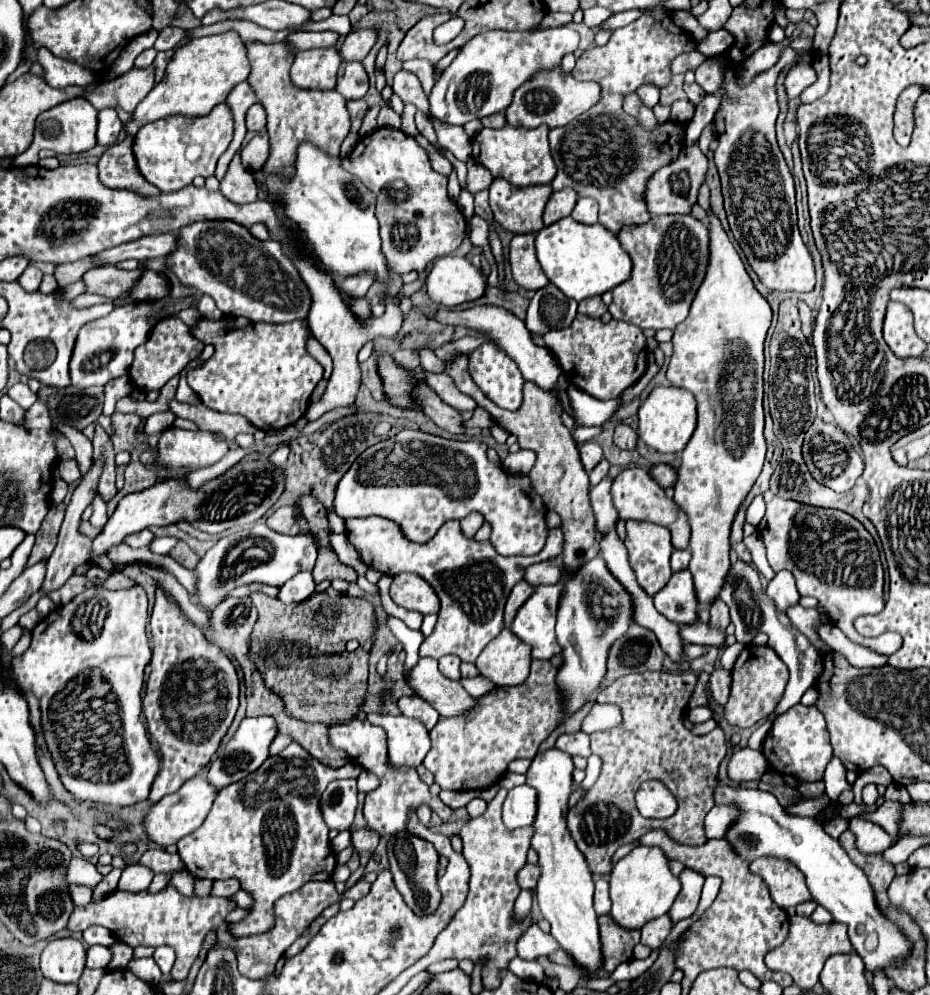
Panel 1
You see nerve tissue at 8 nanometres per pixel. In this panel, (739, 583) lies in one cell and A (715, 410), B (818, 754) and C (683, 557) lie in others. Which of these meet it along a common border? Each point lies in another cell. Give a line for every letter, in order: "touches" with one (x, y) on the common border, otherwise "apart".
A: touches (724, 581)
B: touches (787, 710)
C: apart

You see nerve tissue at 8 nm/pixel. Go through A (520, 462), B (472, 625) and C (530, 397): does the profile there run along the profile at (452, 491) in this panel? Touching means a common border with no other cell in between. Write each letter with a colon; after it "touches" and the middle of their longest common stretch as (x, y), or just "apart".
A: touches (511, 473)
B: touches (400, 529)
C: touches (537, 492)

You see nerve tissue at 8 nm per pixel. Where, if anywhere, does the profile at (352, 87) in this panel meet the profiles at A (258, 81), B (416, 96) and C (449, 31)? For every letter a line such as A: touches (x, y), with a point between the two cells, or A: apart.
A: touches (342, 94)
B: apart
C: apart

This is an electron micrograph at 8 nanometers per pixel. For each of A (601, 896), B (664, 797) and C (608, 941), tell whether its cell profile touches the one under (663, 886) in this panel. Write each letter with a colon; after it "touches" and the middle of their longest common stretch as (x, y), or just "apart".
A: touches (609, 895)
B: apart
C: touches (620, 925)

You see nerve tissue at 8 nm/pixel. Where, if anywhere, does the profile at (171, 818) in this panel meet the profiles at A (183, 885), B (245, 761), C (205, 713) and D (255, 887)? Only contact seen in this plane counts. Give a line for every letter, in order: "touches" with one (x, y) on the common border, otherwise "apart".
A: apart
B: touches (209, 782)
C: touches (179, 788)
D: touches (204, 819)

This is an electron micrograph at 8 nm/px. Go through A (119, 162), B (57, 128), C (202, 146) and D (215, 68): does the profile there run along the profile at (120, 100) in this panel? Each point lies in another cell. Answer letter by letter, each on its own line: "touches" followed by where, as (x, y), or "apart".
A: apart
B: touches (89, 102)
C: apart
D: touches (143, 98)

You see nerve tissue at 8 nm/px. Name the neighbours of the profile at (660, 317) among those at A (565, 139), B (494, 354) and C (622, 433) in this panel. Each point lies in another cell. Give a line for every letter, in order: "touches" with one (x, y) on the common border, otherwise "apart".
A: touches (634, 224)
B: apart
C: apart

